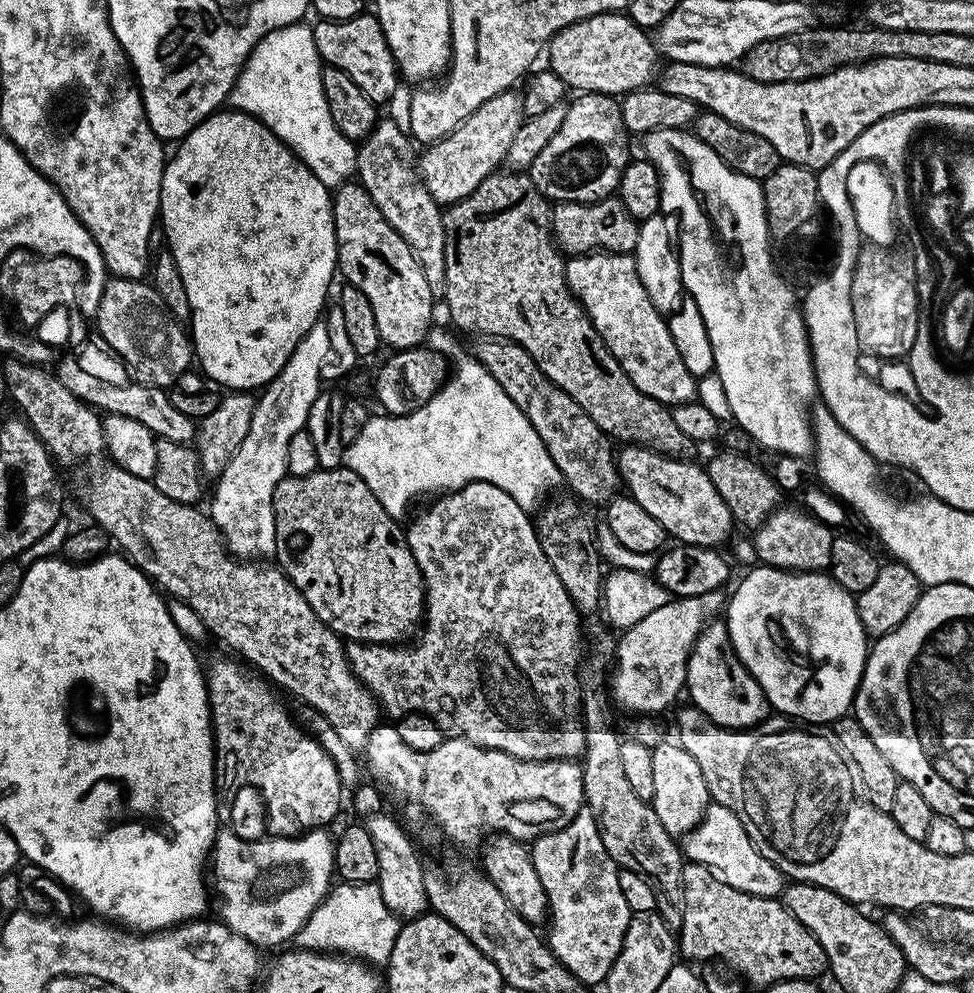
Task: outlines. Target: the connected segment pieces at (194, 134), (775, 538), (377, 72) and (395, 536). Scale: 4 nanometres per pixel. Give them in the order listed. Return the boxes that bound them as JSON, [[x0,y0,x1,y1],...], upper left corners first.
[[158,110,338,390],[751,507,833,572],[311,14,398,106],[272,466,426,644]]

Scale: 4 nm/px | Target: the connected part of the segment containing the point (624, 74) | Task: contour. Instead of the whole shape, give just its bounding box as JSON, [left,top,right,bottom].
[546,12,658,98]

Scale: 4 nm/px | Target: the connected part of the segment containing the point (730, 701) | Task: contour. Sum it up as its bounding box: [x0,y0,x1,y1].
[686,618,770,730]

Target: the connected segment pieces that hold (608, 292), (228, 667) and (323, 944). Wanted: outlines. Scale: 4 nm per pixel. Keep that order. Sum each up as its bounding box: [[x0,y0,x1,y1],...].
[[564,250,697,406],[206,659,342,840],[294,883,401,965]]

